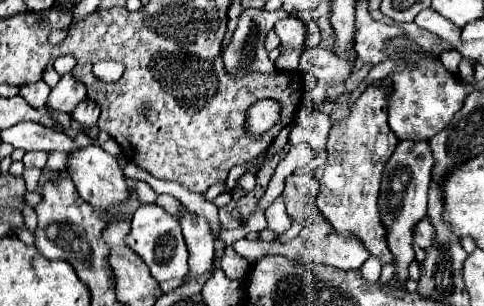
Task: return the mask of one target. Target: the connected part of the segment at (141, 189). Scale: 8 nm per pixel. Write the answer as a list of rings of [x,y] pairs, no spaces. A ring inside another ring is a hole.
[[[133,181],[133,189],[135,189],[141,203],[153,203],[157,197],[157,193],[145,181]]]

